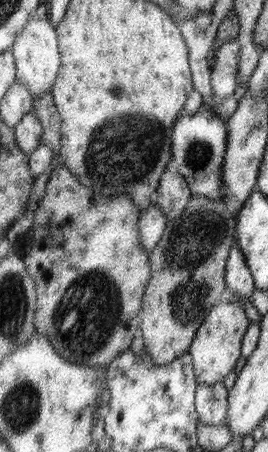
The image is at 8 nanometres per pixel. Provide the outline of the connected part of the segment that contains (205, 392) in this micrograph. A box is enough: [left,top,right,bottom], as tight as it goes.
[197,383,230,426]

